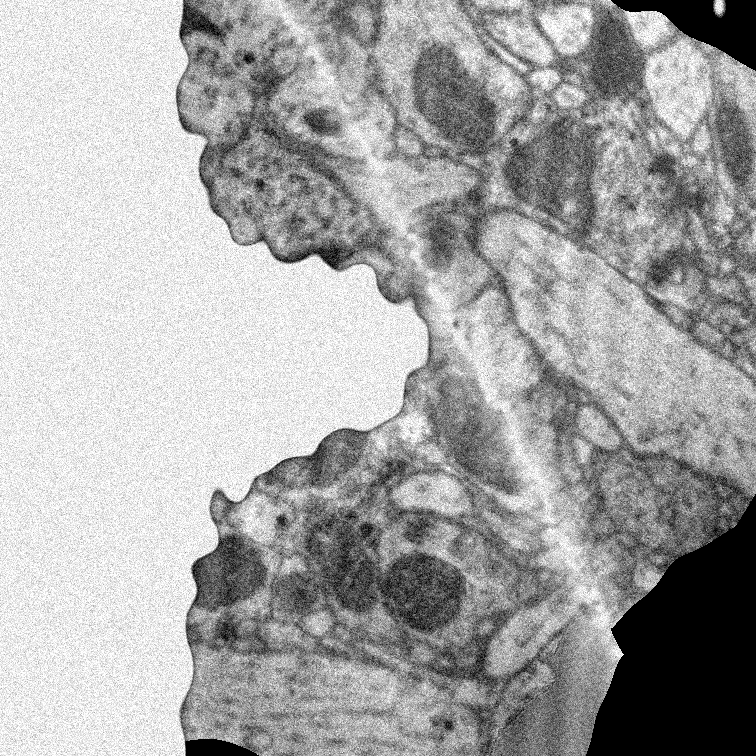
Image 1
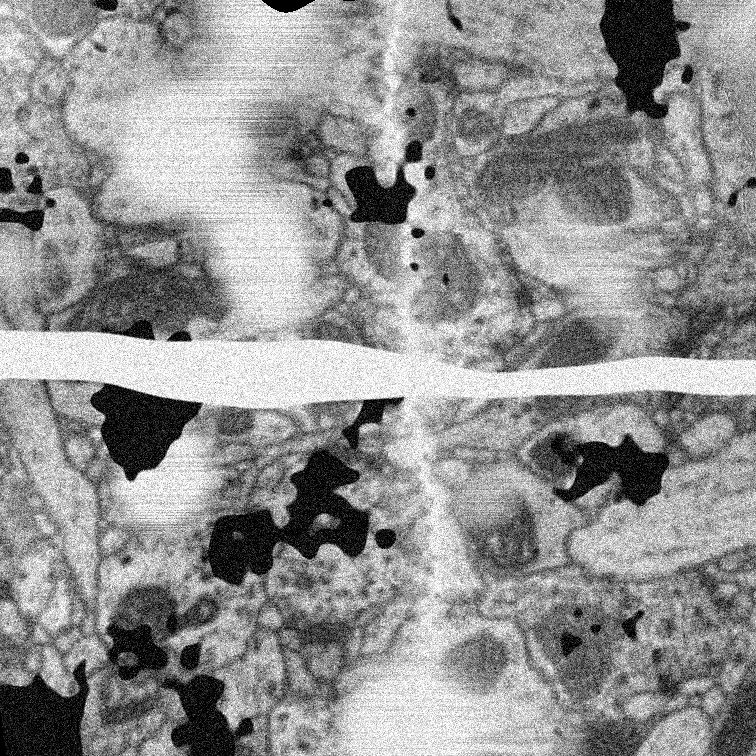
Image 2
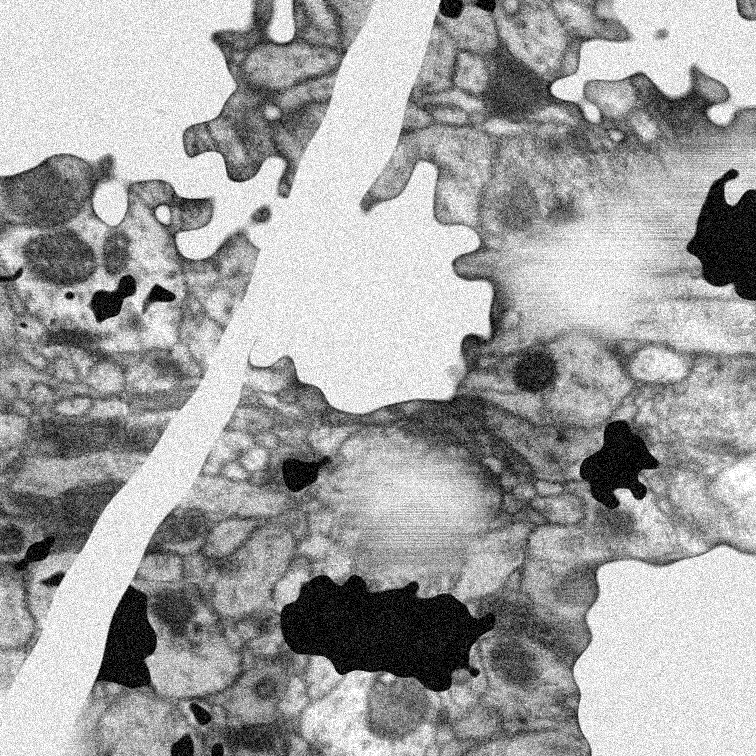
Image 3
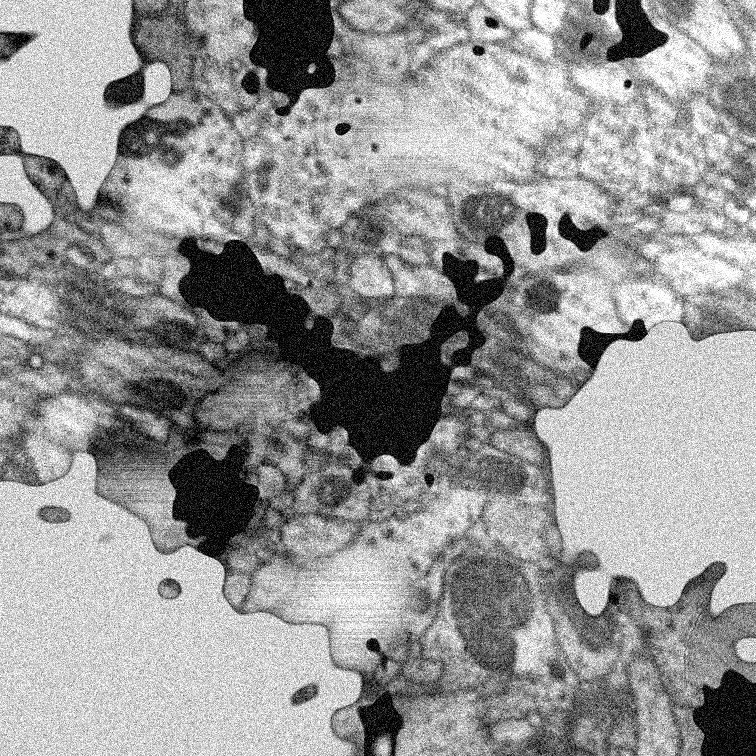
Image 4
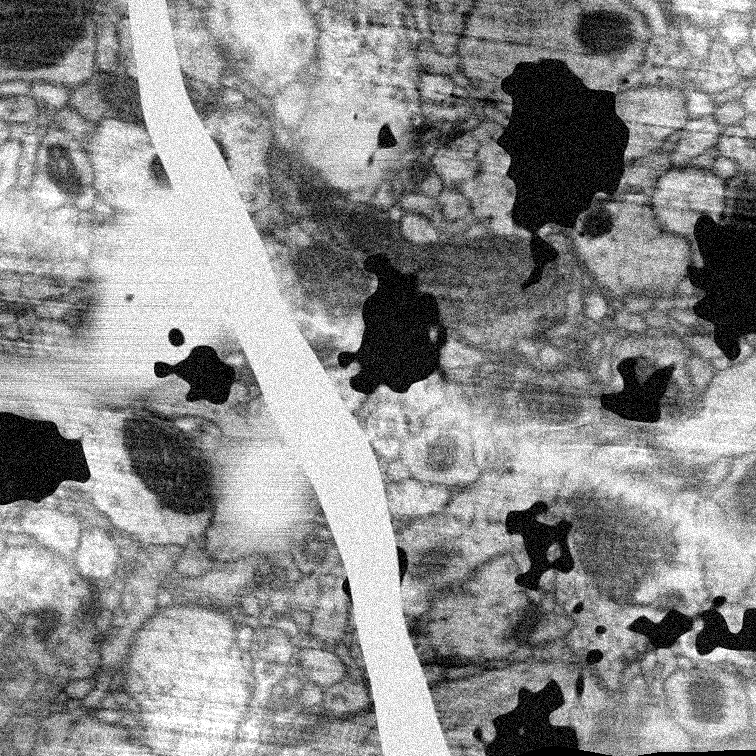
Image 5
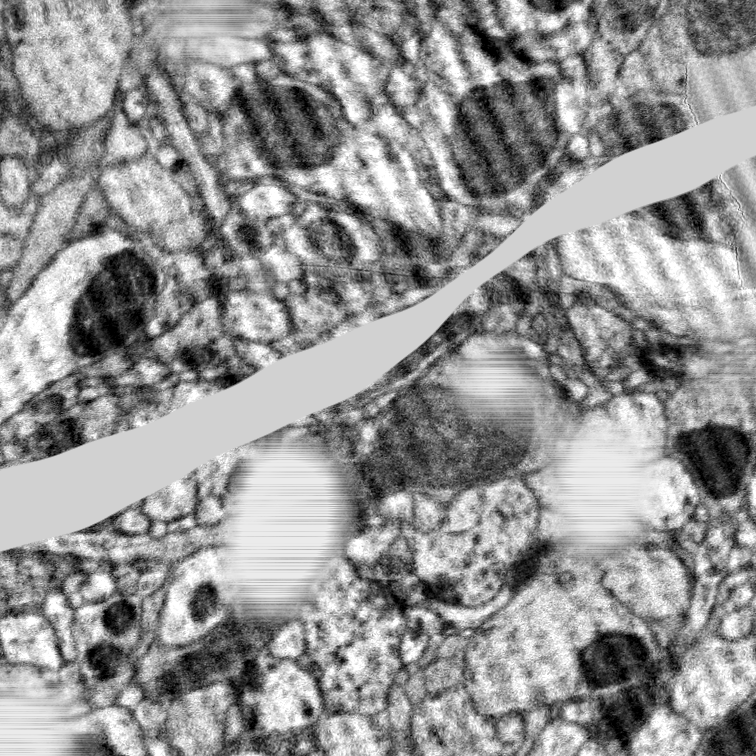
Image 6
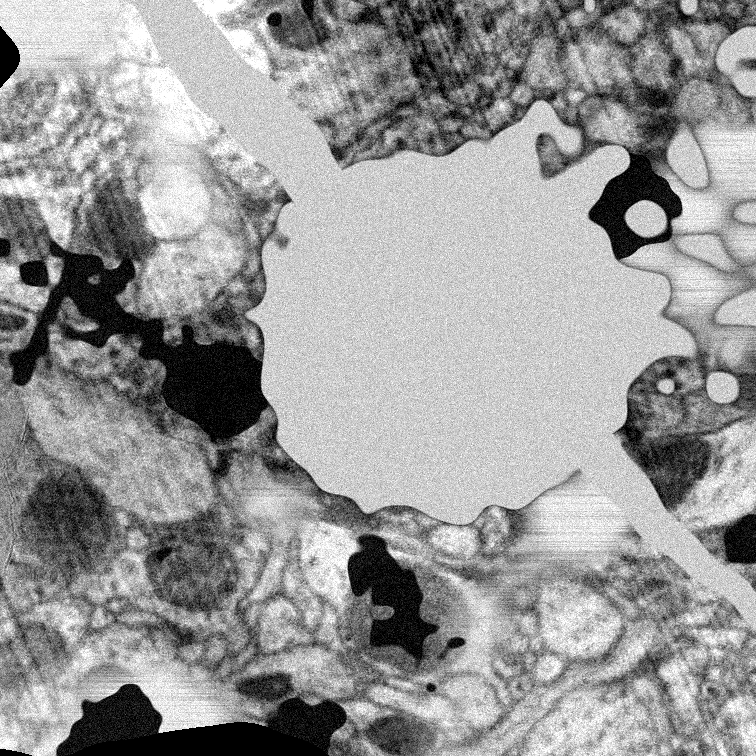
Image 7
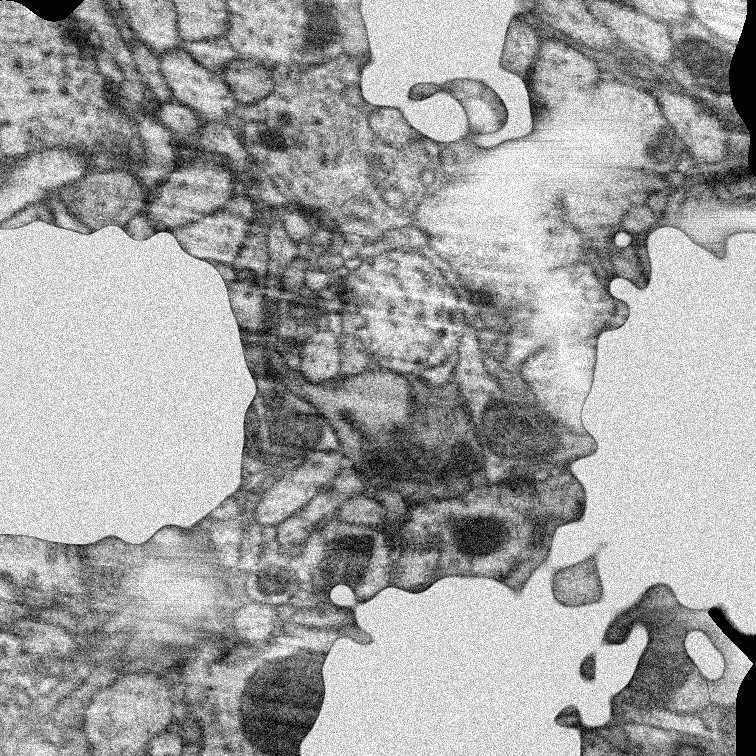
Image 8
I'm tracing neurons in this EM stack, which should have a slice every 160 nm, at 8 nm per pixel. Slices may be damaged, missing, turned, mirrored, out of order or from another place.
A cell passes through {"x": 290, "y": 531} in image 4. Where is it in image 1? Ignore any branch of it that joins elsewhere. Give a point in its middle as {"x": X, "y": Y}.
{"x": 264, "y": 520}

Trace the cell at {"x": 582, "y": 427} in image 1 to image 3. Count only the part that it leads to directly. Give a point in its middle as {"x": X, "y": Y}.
{"x": 653, "y": 363}

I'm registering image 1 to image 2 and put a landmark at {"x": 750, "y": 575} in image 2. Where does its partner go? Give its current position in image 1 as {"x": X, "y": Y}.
{"x": 683, "y": 305}

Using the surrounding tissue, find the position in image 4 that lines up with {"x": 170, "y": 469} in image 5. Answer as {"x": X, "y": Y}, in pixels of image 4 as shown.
{"x": 119, "y": 455}

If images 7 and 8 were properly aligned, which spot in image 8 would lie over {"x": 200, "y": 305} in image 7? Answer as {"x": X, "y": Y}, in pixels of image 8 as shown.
{"x": 551, "y": 416}

